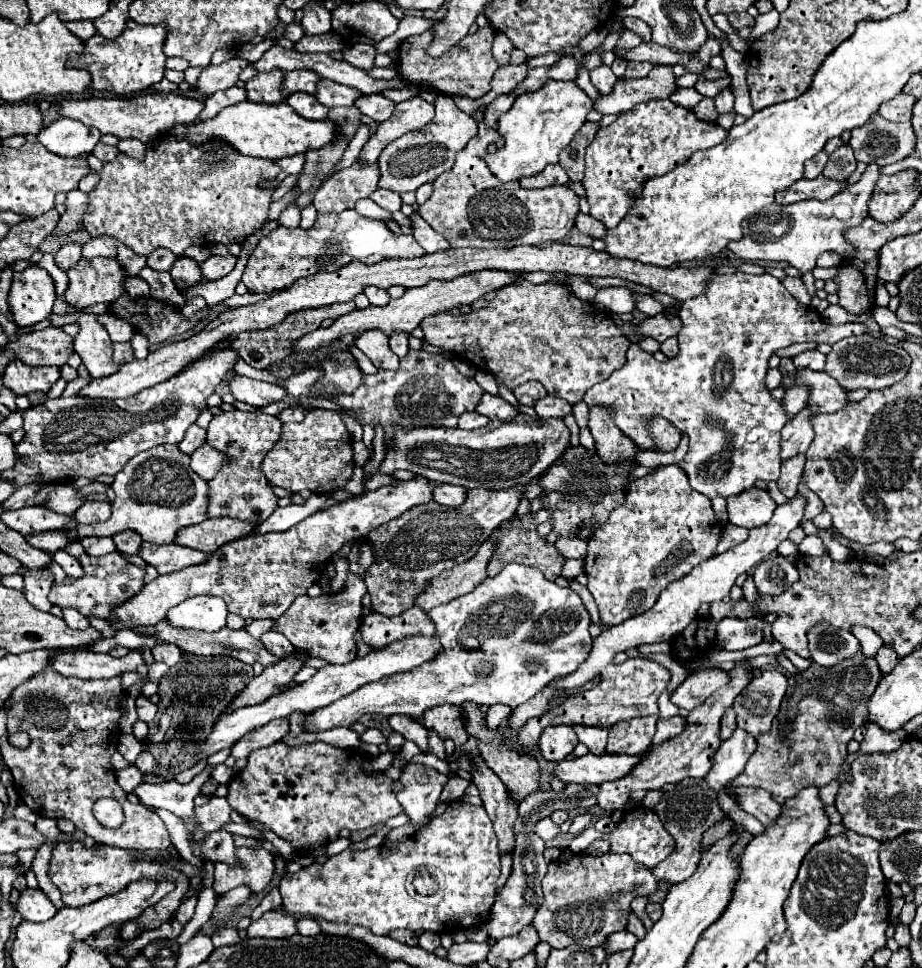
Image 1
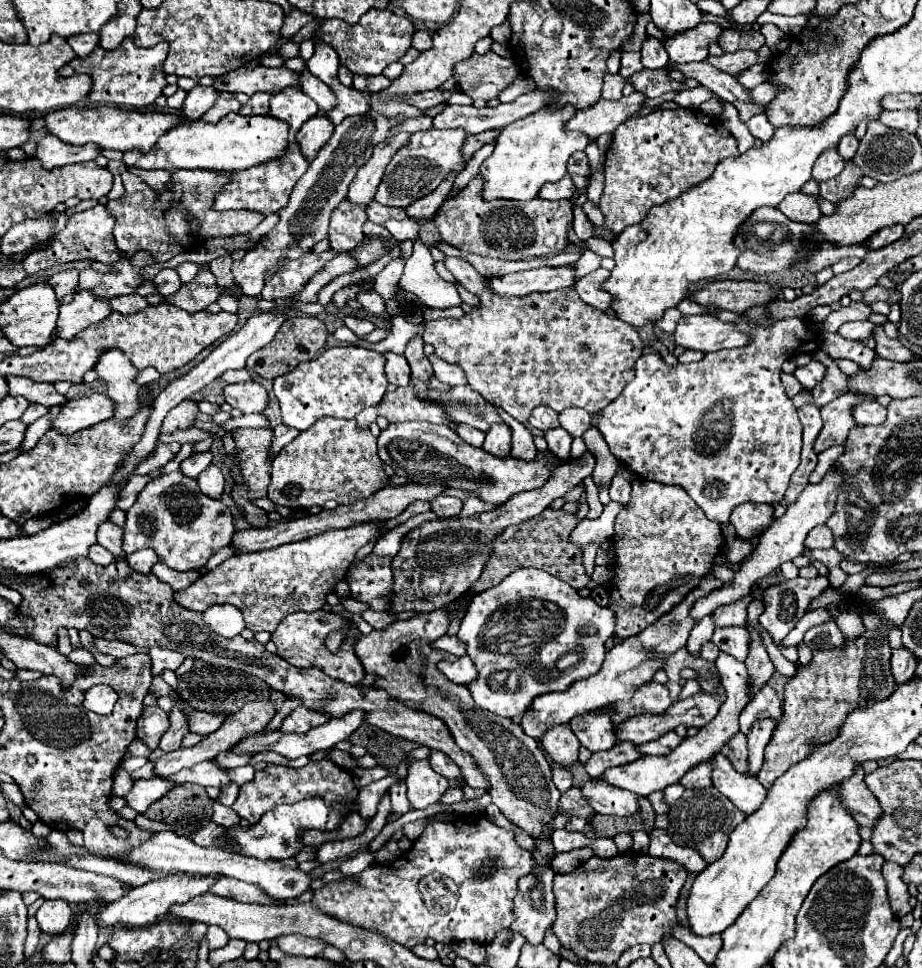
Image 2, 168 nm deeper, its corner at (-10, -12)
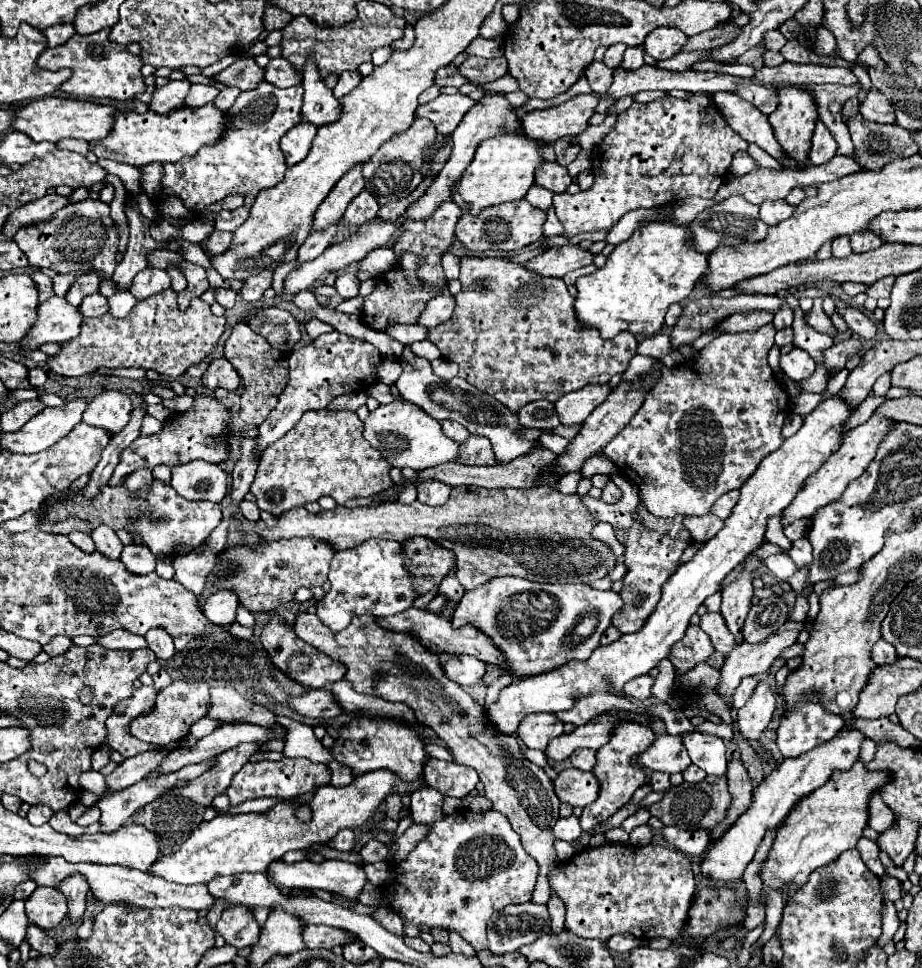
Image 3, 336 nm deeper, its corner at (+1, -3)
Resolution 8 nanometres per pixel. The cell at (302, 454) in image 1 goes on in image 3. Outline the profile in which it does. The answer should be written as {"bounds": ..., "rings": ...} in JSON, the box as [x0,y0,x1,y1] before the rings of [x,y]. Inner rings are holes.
{"bounds":[250,410,392,516],"rings":[[[312,410],[304,412],[304,416],[294,424],[294,428],[276,444],[270,444],[262,456],[250,486],[250,492],[256,496],[256,504],[260,510],[280,516],[280,512],[288,512],[294,506],[304,506],[306,502],[318,502],[322,496],[332,496],[338,504],[346,504],[352,496],[370,496],[374,492],[382,492],[392,486],[388,460],[380,452],[376,452],[362,436],[362,422],[356,412],[328,412],[328,410]]]}

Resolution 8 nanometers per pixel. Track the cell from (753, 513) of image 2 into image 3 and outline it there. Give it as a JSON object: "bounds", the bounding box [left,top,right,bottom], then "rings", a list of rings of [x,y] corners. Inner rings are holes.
{"bounds":[710,492,738,520],"rings":[[[728,492],[728,494],[720,496],[720,498],[712,504],[710,512],[712,512],[714,516],[726,520],[726,518],[730,516],[730,508],[732,508],[736,502],[738,502],[738,492]]]}

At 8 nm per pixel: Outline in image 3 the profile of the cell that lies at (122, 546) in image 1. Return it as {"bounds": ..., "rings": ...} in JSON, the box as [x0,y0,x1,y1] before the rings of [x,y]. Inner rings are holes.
{"bounds":[120,544,156,576],"rings":[[[138,544],[126,546],[120,560],[126,566],[126,570],[132,572],[132,574],[136,574],[136,576],[150,574],[156,568],[156,556],[150,552],[150,548],[138,546]]]}

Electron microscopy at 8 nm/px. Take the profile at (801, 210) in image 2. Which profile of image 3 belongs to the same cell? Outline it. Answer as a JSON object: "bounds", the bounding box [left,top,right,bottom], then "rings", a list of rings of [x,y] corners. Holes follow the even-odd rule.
{"bounds":[760,200,794,226],"rings":[[[768,200],[760,206],[760,220],[768,226],[776,226],[778,222],[792,216],[794,206],[790,206],[786,200]]]}

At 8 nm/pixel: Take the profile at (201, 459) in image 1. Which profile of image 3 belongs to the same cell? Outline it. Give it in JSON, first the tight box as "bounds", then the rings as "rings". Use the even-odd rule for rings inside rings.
{"bounds":[170,460,228,502],"rings":[[[194,460],[174,466],[170,484],[186,500],[220,502],[226,496],[228,476],[218,464]]]}

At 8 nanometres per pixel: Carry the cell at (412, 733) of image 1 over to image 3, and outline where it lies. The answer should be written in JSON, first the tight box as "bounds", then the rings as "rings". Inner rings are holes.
{"bounds":[424,758,478,798],"rings":[[[428,758],[428,764],[424,766],[424,780],[430,788],[444,796],[464,798],[476,788],[478,774],[462,764]]]}

